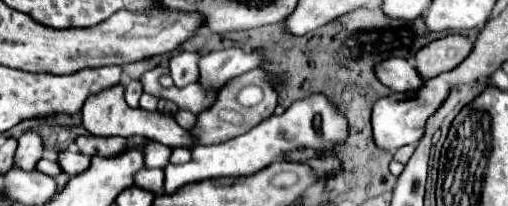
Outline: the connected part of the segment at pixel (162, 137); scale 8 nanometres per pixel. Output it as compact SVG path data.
M116 85L112 89L106 89L106 93L98 93L98 95L92 95L88 97L88 101L84 103L82 107L82 127L94 135L94 137L114 137L114 135L120 135L120 137L132 137L132 135L142 135L142 137L148 137L152 141L158 141L158 143L164 143L164 145L170 145L170 147L182 147L182 145L190 145L192 135L188 135L186 129L182 129L172 115L166 115L166 113L158 113L157 110L158 99L150 94L143 93L139 100L139 107L142 109L132 109L126 105L124 101L124 87L122 85Z

